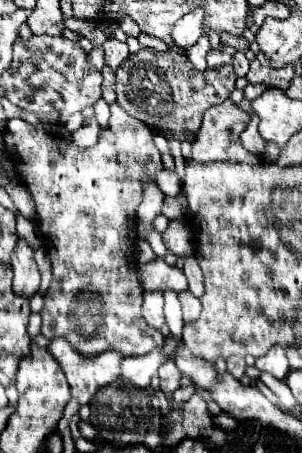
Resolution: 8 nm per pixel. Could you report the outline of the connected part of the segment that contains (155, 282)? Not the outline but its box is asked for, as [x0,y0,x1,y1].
[137,258,187,292]

